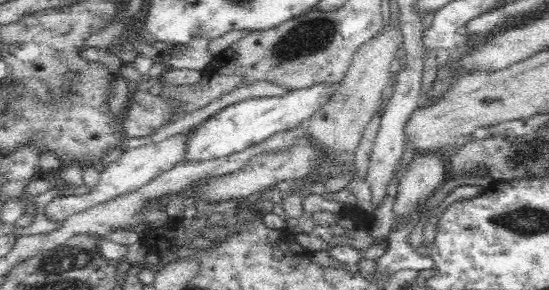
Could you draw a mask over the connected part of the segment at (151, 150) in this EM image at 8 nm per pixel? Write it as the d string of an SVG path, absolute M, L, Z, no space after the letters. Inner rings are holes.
M178 133L178 135L168 137L168 139L162 141L162 143L152 143L152 145L144 145L124 152L117 161L100 169L99 181L94 189L88 191L88 193L84 193L84 195L67 195L54 198L45 206L46 215L52 217L54 221L63 221L75 213L86 211L95 205L110 201L115 197L126 195L126 193L134 193L134 191L142 189L142 187L148 185L152 179L156 179L156 177L159 177L162 173L170 171L176 163L182 161L184 153L186 152L188 137L189 135L186 133Z

